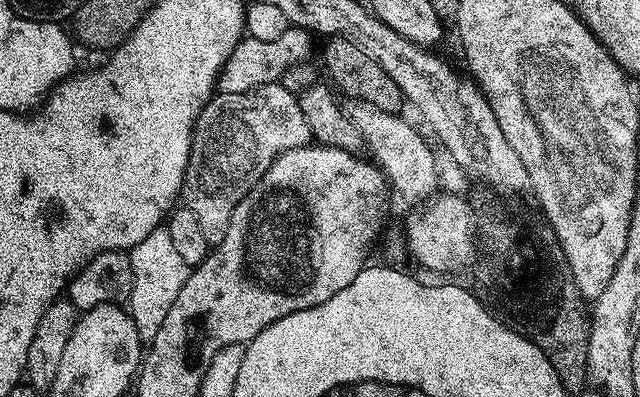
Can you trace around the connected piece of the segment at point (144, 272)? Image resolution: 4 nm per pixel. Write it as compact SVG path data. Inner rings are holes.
M164 226L158 227L152 233L149 233L140 244L129 251L129 255L133 270L133 288L131 288L128 297L128 304L130 304L130 306L128 305L128 313L136 324L138 334L143 340L149 340L154 338L160 330L163 317L168 316L168 311L172 308L173 301L179 296L180 289L185 284L182 278L188 278L191 267L182 266L185 261L182 259L180 252L177 252L176 248L173 247L172 238Z

